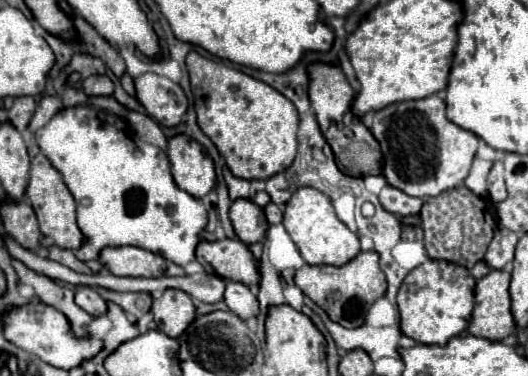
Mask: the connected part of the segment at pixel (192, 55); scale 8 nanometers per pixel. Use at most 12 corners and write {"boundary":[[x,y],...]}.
{"boundary":[[195,51],[197,123],[235,177],[293,163],[285,95]]}

